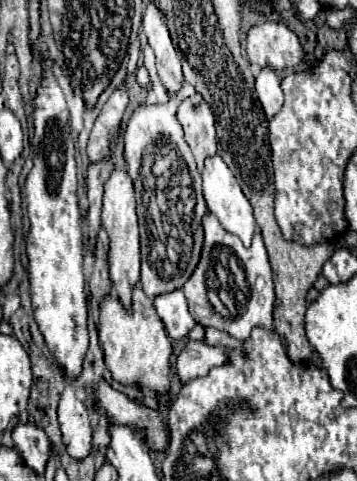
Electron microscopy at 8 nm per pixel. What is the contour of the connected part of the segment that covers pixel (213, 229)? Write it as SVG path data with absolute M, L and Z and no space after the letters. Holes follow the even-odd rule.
M210 211L202 219L202 229L204 229L204 245L202 245L200 263L196 265L192 277L182 287L194 321L200 325L210 325L220 331L226 331L240 341L246 341L254 327L272 329L274 281L272 281L272 269L268 263L268 253L260 231L254 233L252 245L244 247L240 237L234 237L232 233L222 229L220 221ZM208 291L218 293L220 301L230 311L228 317L222 317L220 313L214 311L214 307L208 301Z

